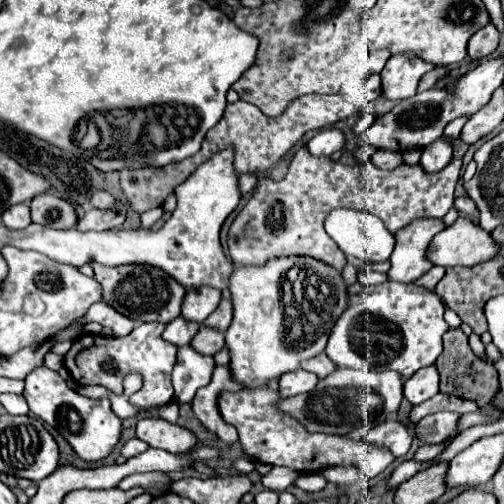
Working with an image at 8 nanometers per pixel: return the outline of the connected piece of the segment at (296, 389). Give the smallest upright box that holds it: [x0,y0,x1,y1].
[279,370,319,398]

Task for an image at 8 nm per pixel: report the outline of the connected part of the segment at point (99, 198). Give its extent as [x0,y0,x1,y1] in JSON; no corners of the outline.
[91,192,115,210]

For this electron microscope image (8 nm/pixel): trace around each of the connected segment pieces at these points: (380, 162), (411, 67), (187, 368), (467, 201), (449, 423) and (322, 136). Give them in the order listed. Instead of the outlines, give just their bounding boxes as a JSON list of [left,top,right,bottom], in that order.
[[371,150,403,170],[381,56,433,100],[173,346,215,404],[455,196,477,214],[415,412,459,444],[305,128,345,156]]

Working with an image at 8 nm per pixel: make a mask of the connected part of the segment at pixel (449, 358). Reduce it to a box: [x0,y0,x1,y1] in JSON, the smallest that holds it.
[435,328,499,408]

